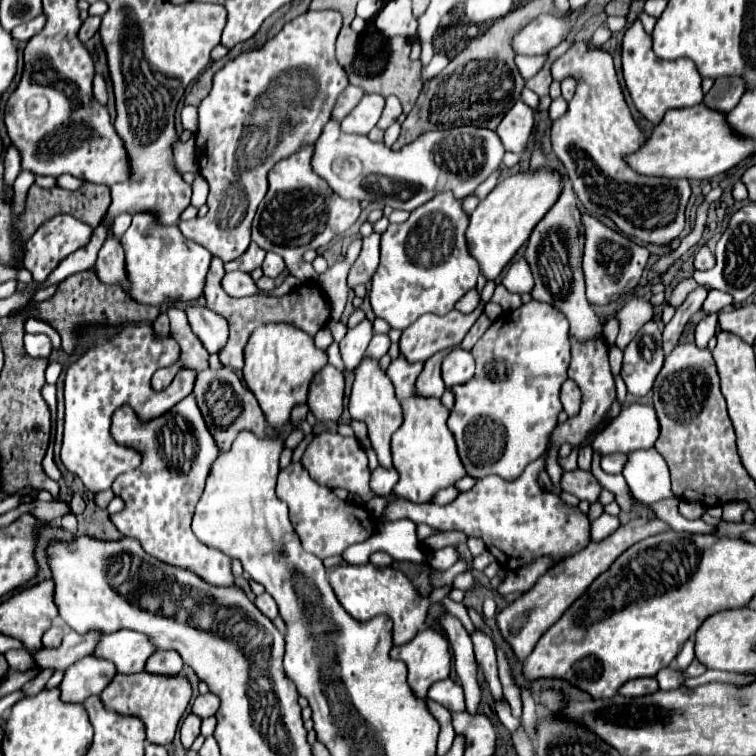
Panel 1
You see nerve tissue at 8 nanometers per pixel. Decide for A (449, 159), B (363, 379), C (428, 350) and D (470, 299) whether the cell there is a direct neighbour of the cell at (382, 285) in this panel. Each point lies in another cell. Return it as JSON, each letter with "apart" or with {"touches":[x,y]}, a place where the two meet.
{"A":{"touches":[437,195]},"B":"apart","C":{"touches":[428,313]},"D":{"touches":[463,295]}}

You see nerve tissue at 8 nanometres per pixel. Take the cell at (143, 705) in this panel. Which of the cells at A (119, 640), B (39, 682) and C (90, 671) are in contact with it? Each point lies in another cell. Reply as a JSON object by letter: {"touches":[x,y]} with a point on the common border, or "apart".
{"A":{"touches":[130,673]},"B":"apart","C":{"touches":[108,684]}}

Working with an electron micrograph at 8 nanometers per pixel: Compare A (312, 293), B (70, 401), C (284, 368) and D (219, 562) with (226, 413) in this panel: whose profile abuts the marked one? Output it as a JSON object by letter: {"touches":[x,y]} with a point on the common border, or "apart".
{"A":{"touches":[231,368]},"B":{"touches":[194,382]},"C":{"touches":[255,398]},"D":{"touches":[205,422]}}

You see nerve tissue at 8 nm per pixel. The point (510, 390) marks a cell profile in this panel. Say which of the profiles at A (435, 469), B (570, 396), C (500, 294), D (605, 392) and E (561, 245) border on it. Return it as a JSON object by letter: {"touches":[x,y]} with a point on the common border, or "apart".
{"A":{"touches":[455,444]},"B":{"touches":[559,393]},"C":{"touches":[513,309]},"D":{"touches":[570,358]},"E":{"touches":[557,310]}}

